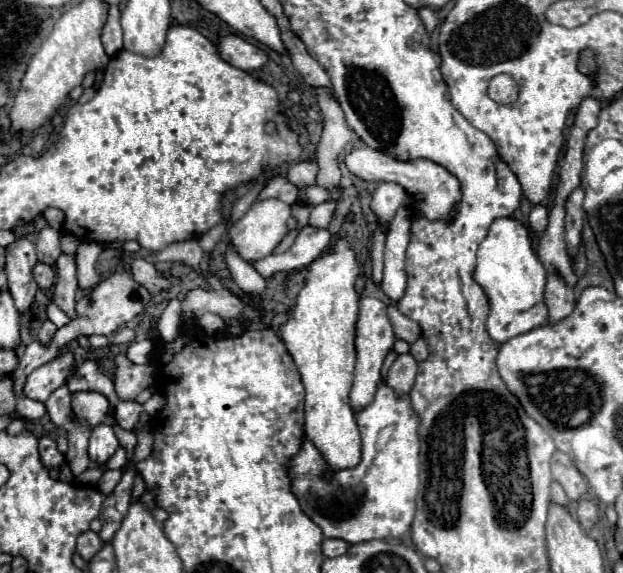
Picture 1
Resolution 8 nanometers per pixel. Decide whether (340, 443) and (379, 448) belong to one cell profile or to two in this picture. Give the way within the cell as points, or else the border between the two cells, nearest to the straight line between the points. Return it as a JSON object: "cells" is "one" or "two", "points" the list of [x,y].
{"cells":"two","points":[[338,471],[353,469],[354,467],[357,467],[358,463],[360,463],[360,461],[362,460],[362,440],[360,430],[355,418]]}

